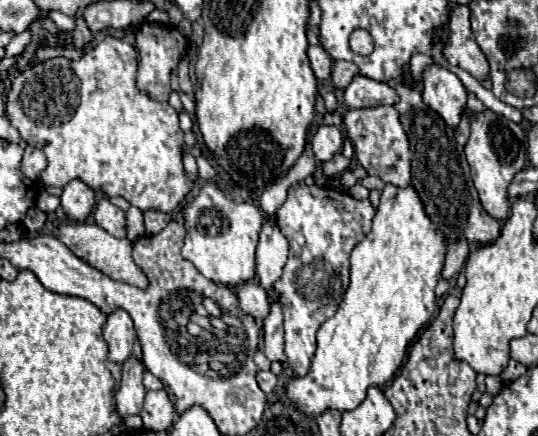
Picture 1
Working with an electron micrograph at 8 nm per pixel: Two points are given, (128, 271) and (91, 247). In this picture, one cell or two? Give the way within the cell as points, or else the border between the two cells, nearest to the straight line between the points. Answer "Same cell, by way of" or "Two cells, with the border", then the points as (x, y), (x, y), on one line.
Same cell, by way of (94, 245)

